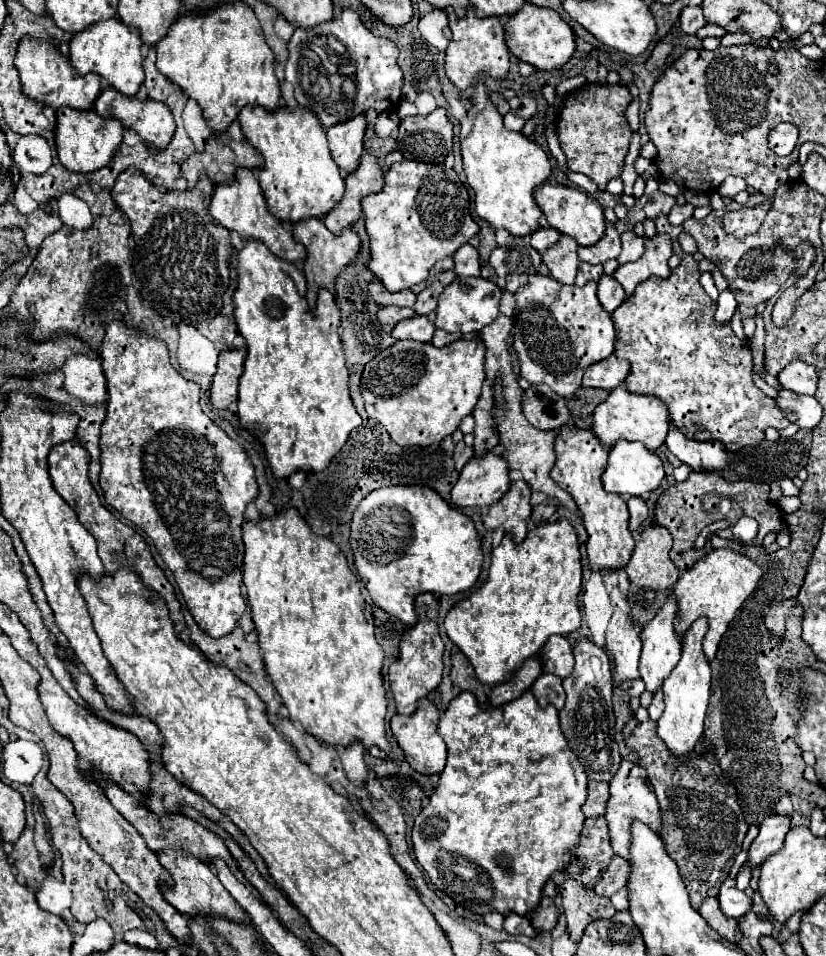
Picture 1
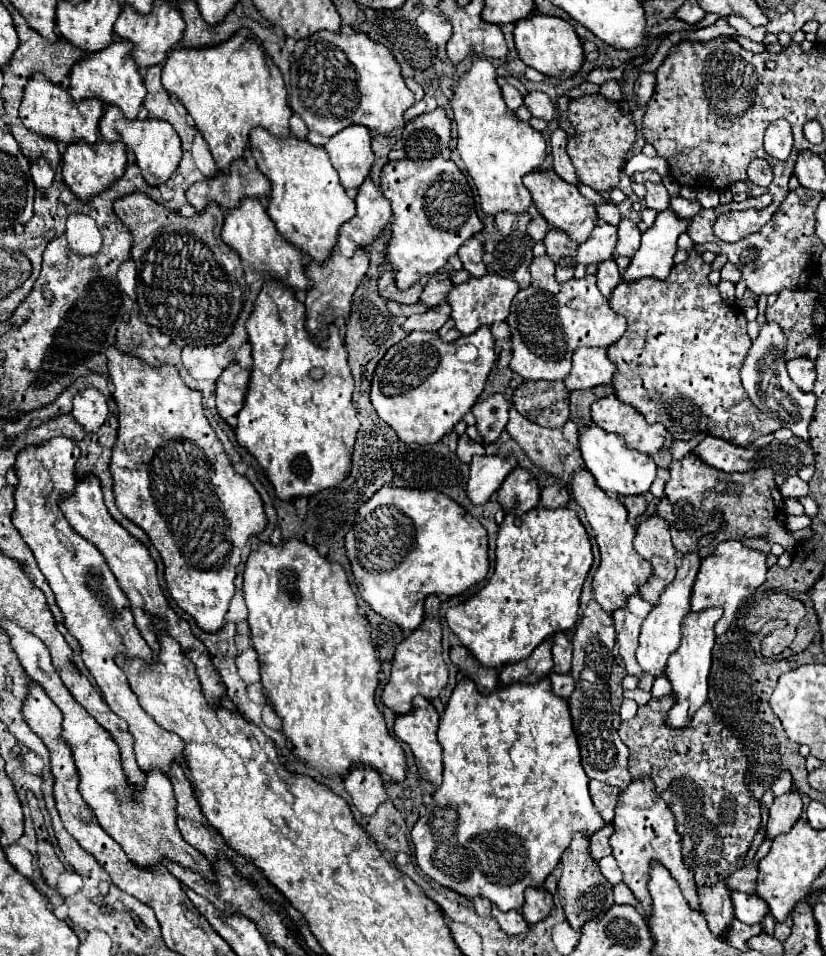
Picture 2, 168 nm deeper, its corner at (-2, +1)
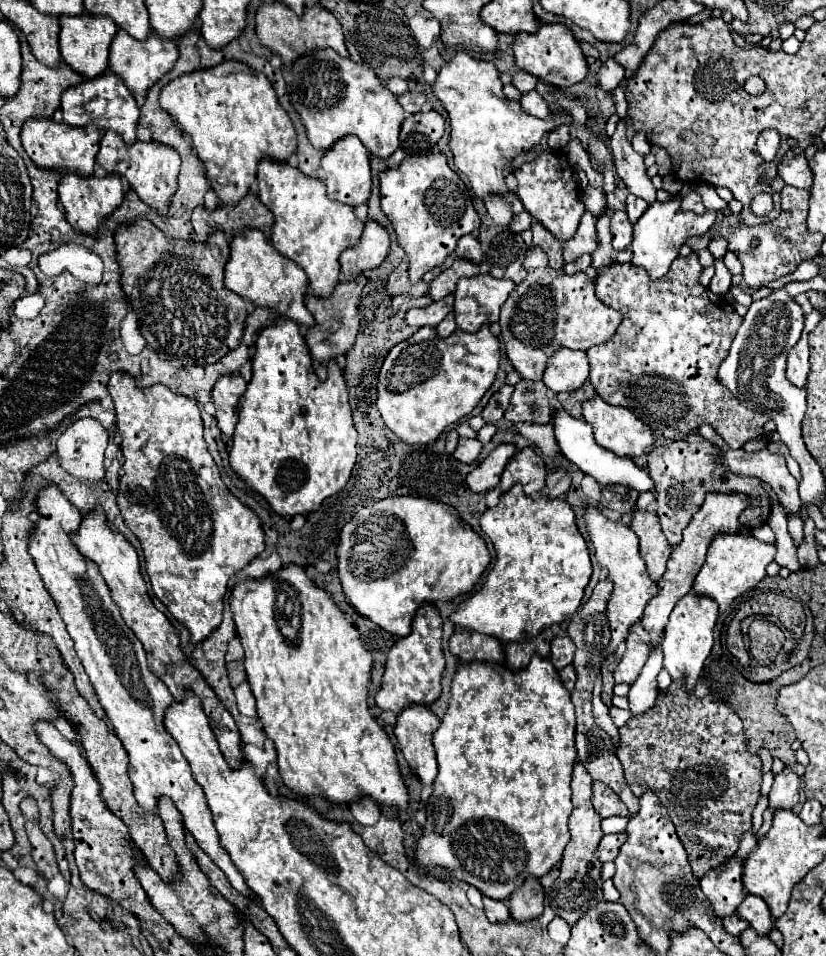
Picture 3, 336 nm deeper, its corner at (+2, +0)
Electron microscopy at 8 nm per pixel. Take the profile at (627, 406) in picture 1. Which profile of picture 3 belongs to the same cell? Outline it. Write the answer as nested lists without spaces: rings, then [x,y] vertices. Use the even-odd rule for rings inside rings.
[[[594,397],[594,399],[586,401],[582,405],[582,417],[586,423],[590,423],[594,427],[596,443],[602,445],[604,449],[610,449],[618,457],[638,457],[654,445],[654,433],[648,425],[644,425],[628,409],[608,405],[606,401],[602,401],[602,397]]]

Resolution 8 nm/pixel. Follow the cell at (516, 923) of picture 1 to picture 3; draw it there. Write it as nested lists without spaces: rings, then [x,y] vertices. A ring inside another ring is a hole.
[[[482,895],[482,901],[484,901],[486,917],[488,917],[492,923],[500,923],[500,921],[510,919],[510,913],[508,913],[508,907],[506,907],[504,901],[496,901],[496,899],[490,899],[490,897],[486,897],[486,895]]]

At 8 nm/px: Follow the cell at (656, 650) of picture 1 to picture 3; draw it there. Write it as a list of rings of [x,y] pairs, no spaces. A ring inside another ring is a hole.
[[[708,493],[706,495],[706,501],[694,513],[692,521],[684,529],[680,545],[672,547],[672,553],[668,557],[668,565],[666,565],[666,573],[664,573],[662,583],[660,583],[660,593],[654,599],[650,599],[650,603],[644,609],[642,627],[652,637],[650,645],[656,645],[662,639],[662,631],[666,627],[666,621],[668,621],[674,605],[692,589],[694,577],[696,577],[698,569],[704,565],[704,557],[706,557],[706,551],[708,551],[708,545],[712,543],[712,539],[718,533],[732,533],[732,535],[740,533],[742,527],[738,523],[738,517],[748,505],[750,505],[750,497],[744,493]]]

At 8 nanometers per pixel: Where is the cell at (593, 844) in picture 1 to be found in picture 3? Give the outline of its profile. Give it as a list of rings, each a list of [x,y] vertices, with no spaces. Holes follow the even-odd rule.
[[[620,833],[620,835],[604,835],[600,845],[598,845],[598,857],[600,861],[614,861],[616,855],[618,855],[618,849],[622,847],[622,843],[628,839],[626,833]]]

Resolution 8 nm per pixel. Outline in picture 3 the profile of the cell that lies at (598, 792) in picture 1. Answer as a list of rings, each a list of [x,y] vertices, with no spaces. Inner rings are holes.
[[[594,781],[594,793],[592,793],[592,803],[598,815],[604,817],[614,817],[614,815],[628,815],[626,805],[620,801],[620,797],[602,781]]]

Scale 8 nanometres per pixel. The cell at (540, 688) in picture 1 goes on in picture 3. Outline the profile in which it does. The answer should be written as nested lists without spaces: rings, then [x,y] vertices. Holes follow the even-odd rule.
[[[566,665],[566,669],[560,671],[560,679],[562,679],[564,687],[568,691],[572,691],[574,689],[574,683],[576,683],[576,671],[574,671],[574,667],[572,665]]]

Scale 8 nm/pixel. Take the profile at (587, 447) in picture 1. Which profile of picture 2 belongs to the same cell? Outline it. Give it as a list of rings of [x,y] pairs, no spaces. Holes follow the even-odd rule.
[[[578,468],[572,476],[572,494],[574,500],[584,508],[586,520],[590,522],[594,530],[596,544],[600,548],[600,564],[596,568],[592,588],[594,588],[594,600],[610,614],[612,610],[618,610],[624,606],[626,598],[636,594],[636,588],[644,584],[652,576],[650,562],[638,556],[638,552],[632,548],[634,540],[634,526],[628,522],[628,514],[624,504],[618,498],[610,498],[604,494],[598,486],[594,476],[588,472],[588,468]]]

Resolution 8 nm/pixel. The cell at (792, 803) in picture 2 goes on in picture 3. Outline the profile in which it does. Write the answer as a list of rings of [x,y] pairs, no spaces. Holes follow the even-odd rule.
[[[784,767],[782,773],[774,777],[770,789],[770,807],[772,809],[792,809],[798,803],[800,795],[800,775],[792,767]]]

